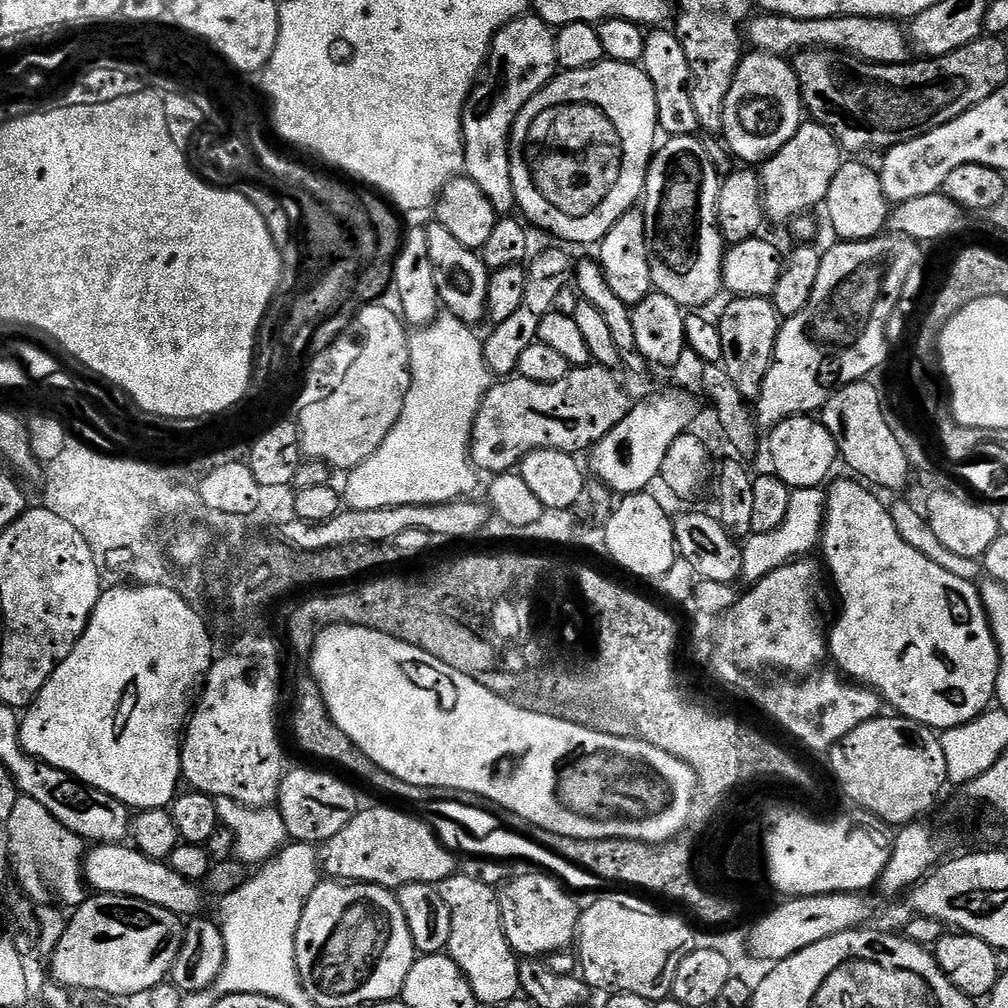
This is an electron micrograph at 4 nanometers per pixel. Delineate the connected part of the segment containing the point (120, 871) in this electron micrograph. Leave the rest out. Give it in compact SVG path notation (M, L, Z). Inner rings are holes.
M98 844L85 855L83 861L84 879L93 893L142 898L142 902L162 906L162 910L170 910L181 918L196 918L203 913L200 911L204 908L205 893L199 883L182 878L182 874L174 871L171 863L146 858L146 854L142 854L135 846Z

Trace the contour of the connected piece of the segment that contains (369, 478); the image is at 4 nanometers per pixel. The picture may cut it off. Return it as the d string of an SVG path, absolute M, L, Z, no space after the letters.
M441 314L436 317L433 324L427 324L424 328L416 328L411 333L408 345L410 346L410 366L412 367L412 381L410 382L410 390L406 394L406 402L402 414L398 418L398 422L394 422L394 426L390 430L390 434L386 434L386 438L382 442L382 446L378 446L378 450L374 454L370 454L370 458L366 458L366 462L362 462L356 468L351 469L347 473L348 485L342 488L342 496L346 501L347 507L354 510L378 510L379 508L389 508L390 506L418 506L419 504L449 504L451 500L462 500L473 495L472 492L476 488L476 476L478 477L478 469L472 463L472 427L476 421L476 416L480 413L480 407L484 401L484 395L488 393L488 389L494 383L492 371L486 366L486 358L484 357L484 340L476 337L471 327L466 325L451 314Z

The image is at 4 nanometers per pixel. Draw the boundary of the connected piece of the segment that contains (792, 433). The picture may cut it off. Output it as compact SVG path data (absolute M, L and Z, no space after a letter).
M812 414L786 418L767 433L768 456L772 459L771 471L783 484L797 488L818 488L838 464L836 437L826 430L823 419Z

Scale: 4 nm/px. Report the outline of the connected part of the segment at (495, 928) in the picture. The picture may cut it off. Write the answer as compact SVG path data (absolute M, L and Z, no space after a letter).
M457 874L443 880L438 891L446 906L450 906L450 942L446 949L447 955L466 974L477 1001L481 1005L503 1006L506 1002L517 999L522 992L520 960L502 930L497 889L475 876Z

